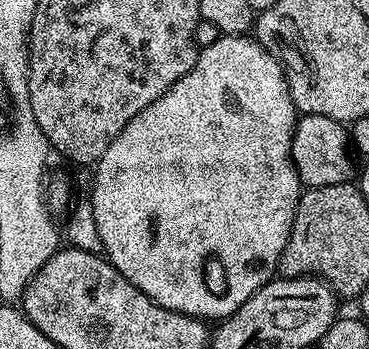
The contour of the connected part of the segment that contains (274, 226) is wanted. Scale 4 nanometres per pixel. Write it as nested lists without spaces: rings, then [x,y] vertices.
[[[227,34],[225,36],[215,37],[215,42],[210,42],[201,47],[198,52],[198,59],[195,60],[195,66],[187,72],[186,75],[180,77],[166,92],[164,92],[155,102],[148,104],[148,108],[144,108],[136,116],[132,116],[132,120],[128,120],[128,124],[120,132],[120,136],[116,136],[112,140],[112,144],[108,144],[108,152],[104,152],[104,156],[93,167],[94,170],[94,187],[90,190],[88,201],[92,208],[92,216],[96,216],[96,229],[100,232],[100,240],[102,241],[101,253],[107,262],[111,262],[114,267],[124,275],[136,288],[140,288],[140,292],[144,292],[144,296],[148,296],[156,304],[160,304],[164,308],[168,308],[172,312],[180,312],[187,314],[190,318],[201,318],[203,320],[225,320],[231,314],[236,313],[239,308],[246,303],[250,297],[265,286],[267,282],[275,277],[278,269],[278,261],[282,258],[284,248],[290,239],[292,232],[292,224],[294,223],[294,213],[298,207],[298,200],[303,193],[304,187],[298,173],[294,167],[294,161],[290,155],[292,148],[295,126],[298,123],[299,115],[294,109],[294,101],[290,95],[290,85],[286,82],[286,71],[283,70],[281,64],[274,59],[267,50],[263,50],[261,43],[255,41],[253,37],[243,36],[240,34]]]

